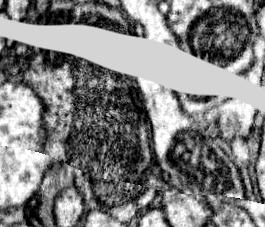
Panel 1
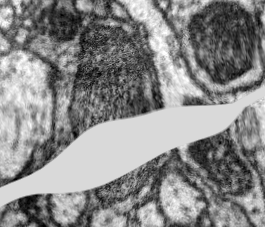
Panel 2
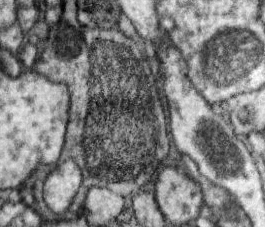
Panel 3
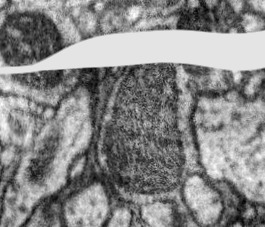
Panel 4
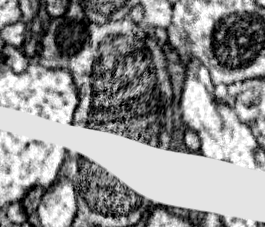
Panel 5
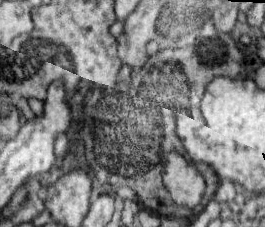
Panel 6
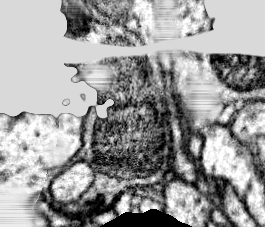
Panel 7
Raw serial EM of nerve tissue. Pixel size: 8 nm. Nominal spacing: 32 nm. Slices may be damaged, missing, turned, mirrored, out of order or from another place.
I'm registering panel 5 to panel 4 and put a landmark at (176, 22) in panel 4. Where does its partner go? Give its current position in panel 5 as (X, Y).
(90, 29)

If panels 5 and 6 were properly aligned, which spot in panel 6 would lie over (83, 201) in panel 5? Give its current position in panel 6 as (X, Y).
(157, 166)

